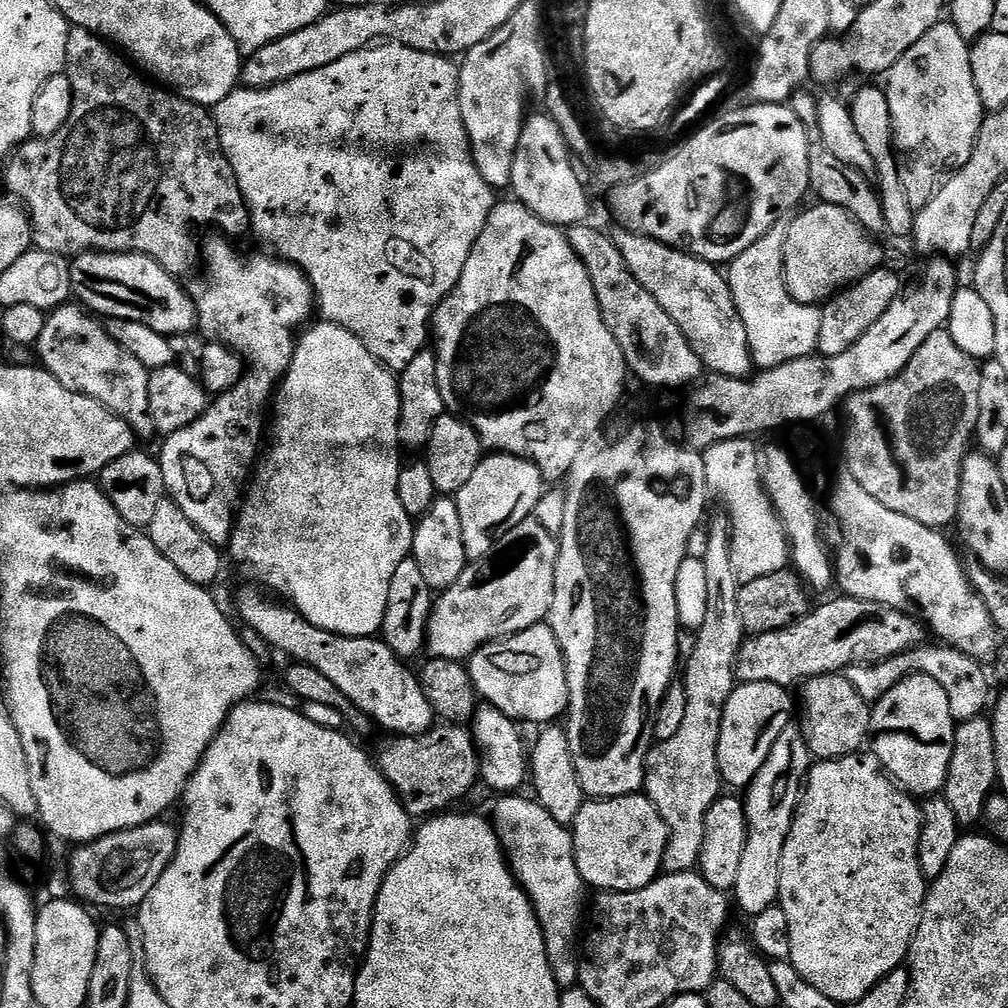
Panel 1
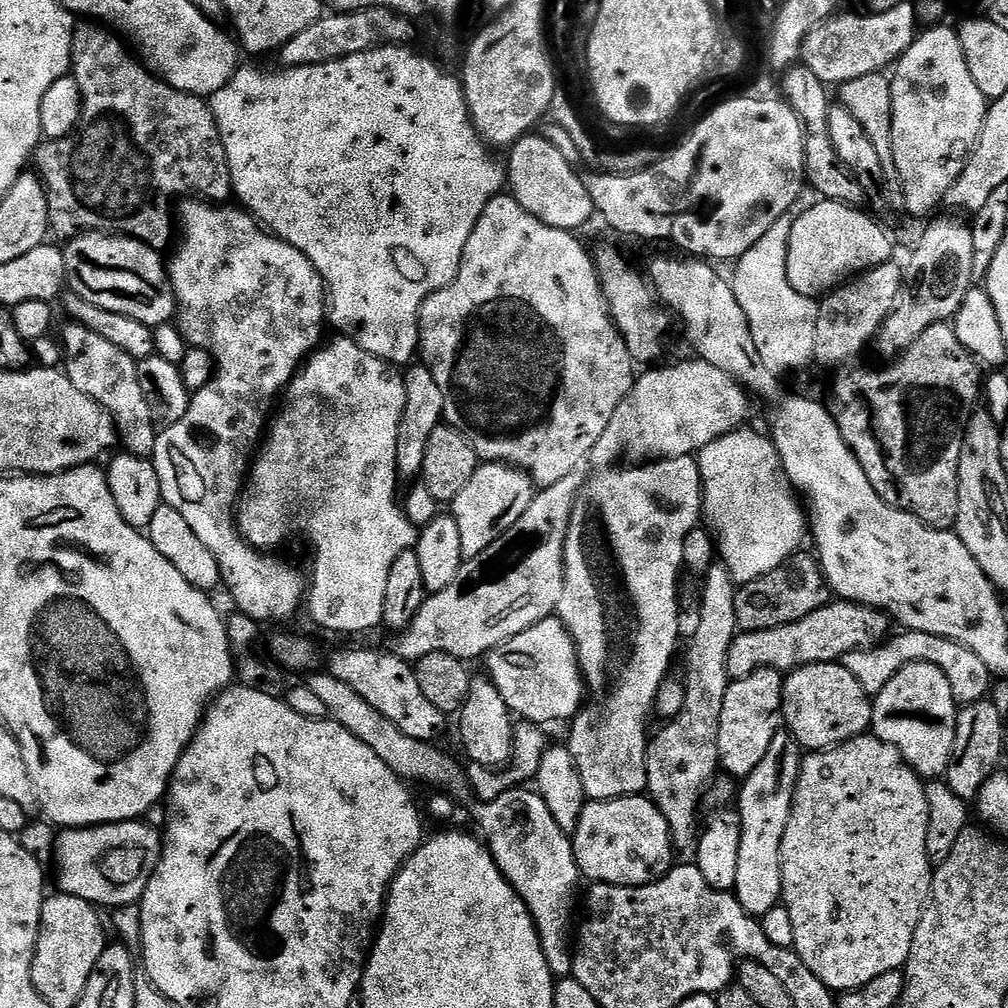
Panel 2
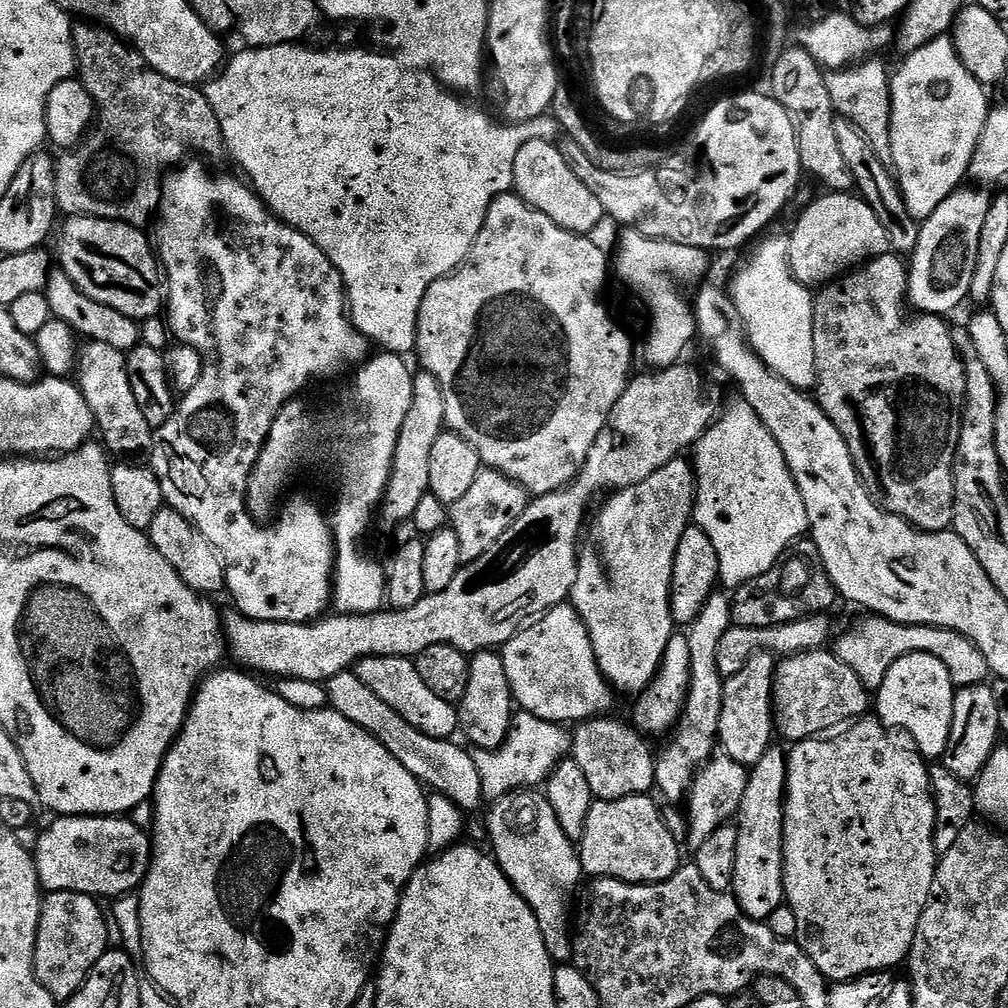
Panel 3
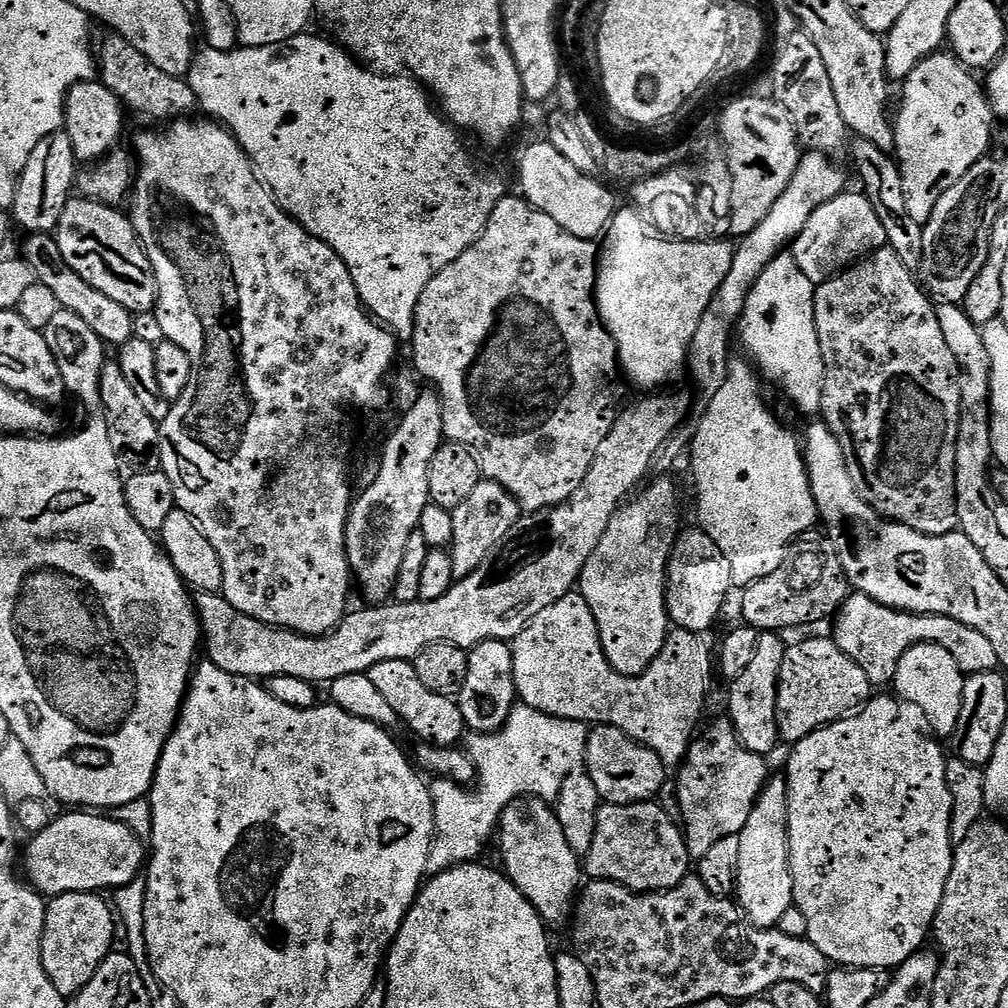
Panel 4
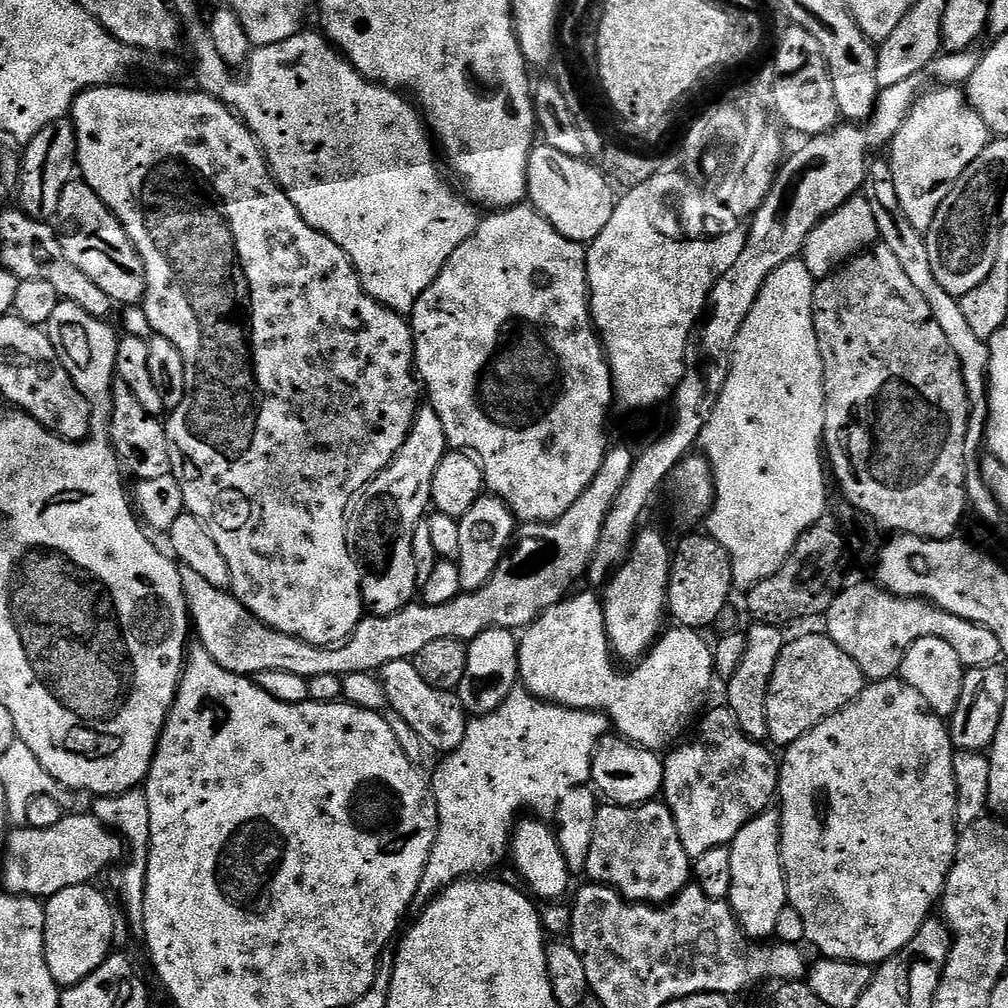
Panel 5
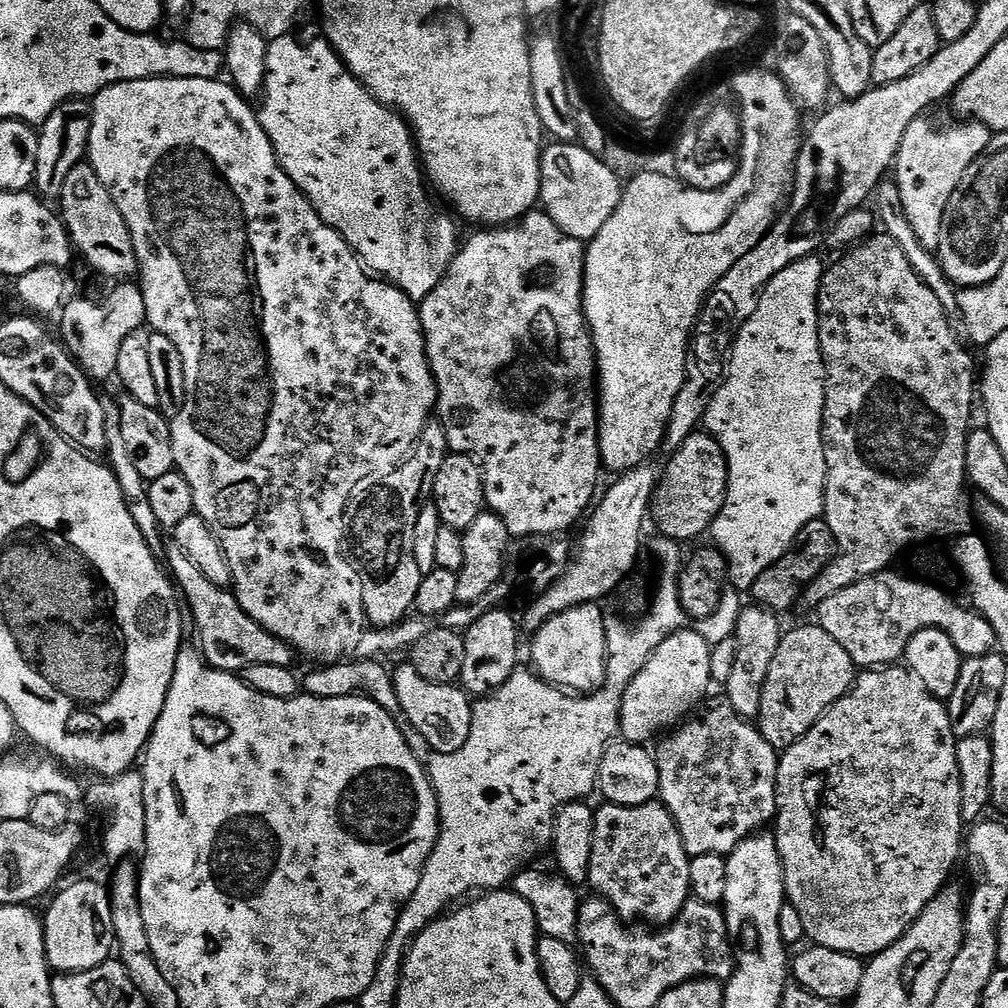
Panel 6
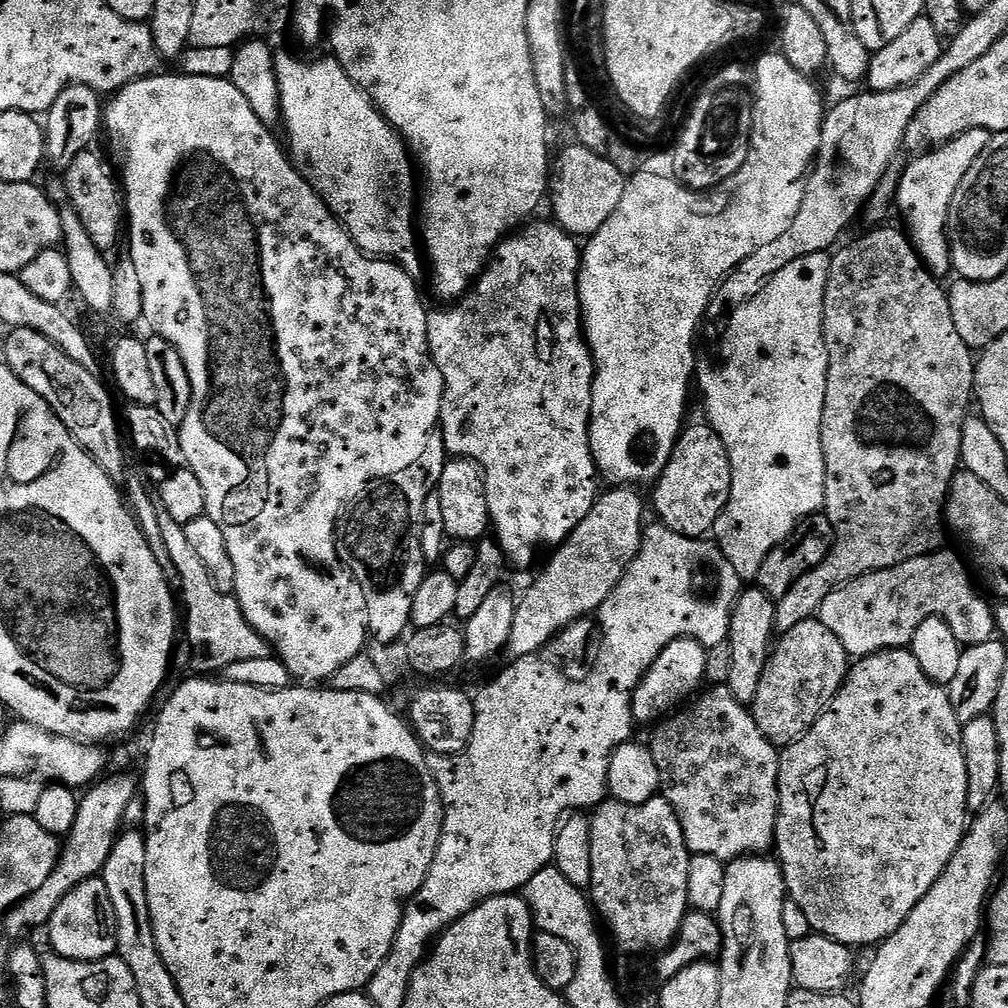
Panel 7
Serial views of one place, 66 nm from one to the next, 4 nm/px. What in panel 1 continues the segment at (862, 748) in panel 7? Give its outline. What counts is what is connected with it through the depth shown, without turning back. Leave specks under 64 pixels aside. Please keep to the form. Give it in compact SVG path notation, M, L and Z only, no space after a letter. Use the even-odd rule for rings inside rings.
M871 754L844 756L841 760L816 760L808 769L808 778L800 798L796 817L792 819L790 834L782 850L780 863L779 908L786 914L790 934L790 954L788 960L798 970L798 974L814 990L822 990L837 1006L851 1006L858 1002L886 974L901 967L908 959L908 948L916 937L916 928L920 924L920 915L924 909L924 898L928 894L929 881L925 880L918 862L918 838L922 826L922 808L909 796L899 784L893 782L880 767L880 761Z

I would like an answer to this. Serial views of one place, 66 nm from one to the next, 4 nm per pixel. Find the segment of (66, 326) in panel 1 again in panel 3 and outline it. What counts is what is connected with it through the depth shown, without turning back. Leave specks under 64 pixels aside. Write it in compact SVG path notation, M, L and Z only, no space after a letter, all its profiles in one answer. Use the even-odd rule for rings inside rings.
M98 340L85 345L78 360L78 387L92 408L99 435L104 435L103 443L107 451L112 454L117 452L120 458L140 456L143 452L145 455L152 447L154 429L146 414L142 414L142 406L138 406L138 398L134 396L134 386L130 384L128 373L127 355Z

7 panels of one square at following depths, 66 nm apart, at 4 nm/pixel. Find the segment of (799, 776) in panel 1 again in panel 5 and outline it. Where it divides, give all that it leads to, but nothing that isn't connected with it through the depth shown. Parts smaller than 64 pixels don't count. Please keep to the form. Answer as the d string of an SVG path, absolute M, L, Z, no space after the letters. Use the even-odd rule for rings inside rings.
M769 810L758 814L742 830L738 830L736 837L730 845L732 857L730 858L730 894L728 903L732 909L736 923L743 930L745 936L753 942L764 942L775 937L775 927L778 923L778 916L784 908L789 907L788 887L784 877L784 863L780 857L780 813L776 810Z

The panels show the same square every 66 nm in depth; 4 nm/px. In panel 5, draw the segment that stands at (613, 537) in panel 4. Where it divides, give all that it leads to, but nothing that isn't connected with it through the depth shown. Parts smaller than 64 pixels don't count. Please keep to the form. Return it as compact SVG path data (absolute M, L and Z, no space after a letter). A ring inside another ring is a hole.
M646 528L633 539L626 559L611 573L602 591L604 630L608 634L611 651L619 659L621 656L631 662L639 661L661 635L660 619L666 616L668 577L673 561L673 553L670 546L668 550L663 534Z

